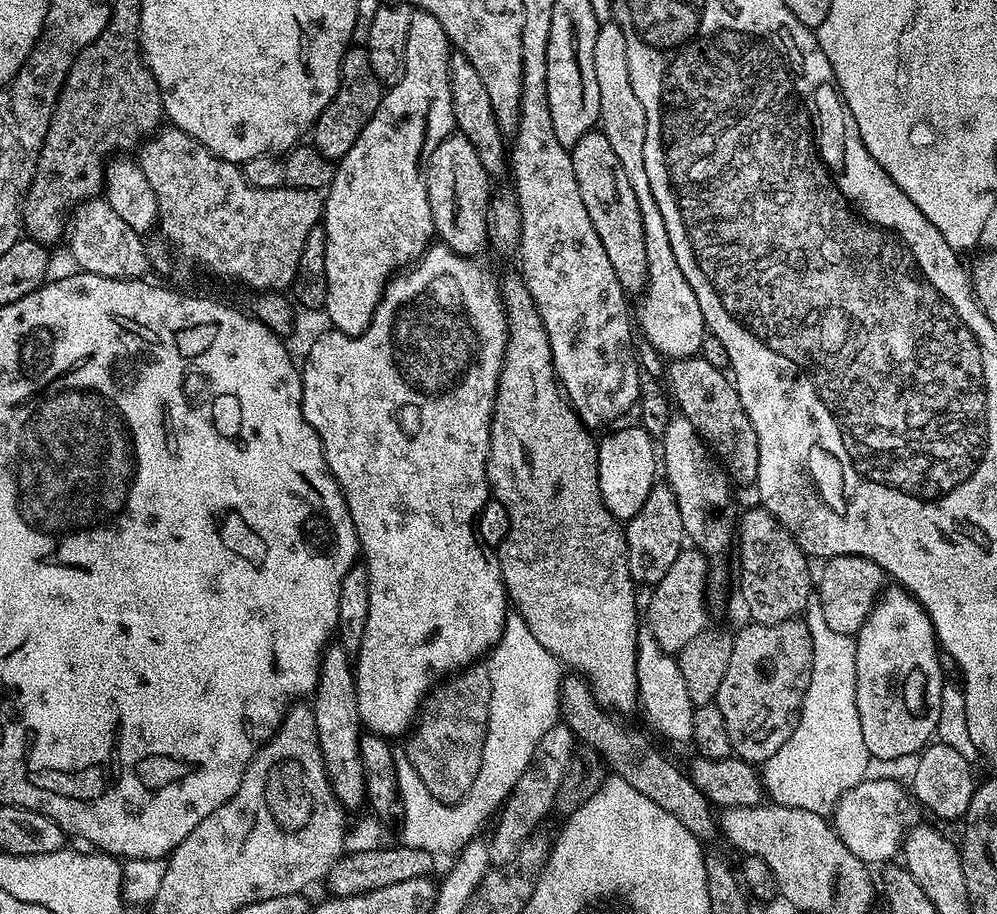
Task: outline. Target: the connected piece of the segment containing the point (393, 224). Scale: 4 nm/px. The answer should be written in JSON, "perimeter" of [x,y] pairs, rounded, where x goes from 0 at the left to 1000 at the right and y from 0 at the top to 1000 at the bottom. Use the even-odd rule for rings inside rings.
{"perimeter":[[[414,12],[411,37],[407,46],[407,68],[405,69],[403,85],[386,100],[379,120],[375,120],[375,129],[371,129],[371,133],[367,133],[363,147],[359,147],[359,155],[355,155],[355,160],[351,160],[349,167],[336,181],[333,197],[328,204],[327,213],[323,219],[323,248],[327,256],[327,330],[324,340],[329,341],[329,350],[333,353],[330,356],[336,362],[346,363],[348,368],[364,365],[367,357],[371,357],[371,348],[379,335],[381,323],[385,319],[385,314],[389,312],[390,305],[420,284],[434,261],[433,235],[431,234],[431,221],[427,212],[427,199],[425,198],[423,181],[427,174],[427,167],[433,166],[435,160],[439,160],[439,155],[443,155],[448,149],[454,148],[457,140],[457,130],[455,129],[453,108],[451,107],[451,85],[449,84],[449,69],[452,62],[453,57],[451,56],[449,38],[447,33],[443,33],[443,24],[439,24],[439,20],[435,20],[435,15],[430,13]]]}

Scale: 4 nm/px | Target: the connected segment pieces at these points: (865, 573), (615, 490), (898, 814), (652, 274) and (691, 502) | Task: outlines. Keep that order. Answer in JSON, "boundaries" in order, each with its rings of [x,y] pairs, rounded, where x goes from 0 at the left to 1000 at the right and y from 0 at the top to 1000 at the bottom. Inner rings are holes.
{"boundaries":[[[[864,607],[834,608],[829,609],[825,617],[827,618],[823,626],[820,626],[818,632],[818,655],[824,663],[828,685],[831,685],[832,689],[857,696],[864,687],[865,681],[872,674],[872,670],[882,655],[883,649],[887,646],[889,627],[875,612],[865,611]]],[[[635,466],[613,473],[599,487],[601,538],[604,540],[605,551],[614,565],[628,571],[642,560],[645,549],[658,528],[660,497],[659,493],[658,497],[656,495],[655,478],[644,467]]],[[[868,851],[861,860],[849,864],[849,869],[845,869],[840,877],[837,889],[837,905],[843,919],[853,930],[853,934],[857,934],[870,947],[886,946],[898,938],[895,937],[898,932],[900,935],[904,931],[907,916],[913,906],[911,887],[917,884],[908,859],[906,862],[895,853],[875,852]]],[[[616,24],[603,25],[600,42],[596,42],[596,81],[600,81],[604,142],[608,151],[612,151],[612,161],[616,163],[616,168],[620,168],[620,177],[624,177],[624,186],[628,186],[632,204],[636,204],[640,230],[646,244],[650,305],[641,325],[641,362],[642,359],[646,362],[647,370],[655,376],[651,377],[663,391],[674,394],[697,391],[701,386],[698,384],[706,376],[706,368],[708,369],[704,335],[700,335],[700,326],[696,326],[692,309],[688,309],[684,295],[680,295],[680,282],[676,282],[672,256],[668,256],[668,243],[664,243],[664,230],[660,230],[660,221],[656,221],[656,212],[652,208],[652,195],[648,195],[648,120],[644,120],[644,112],[640,112],[640,106],[632,94],[628,42]]],[[[681,453],[671,454],[664,485],[664,516],[670,520],[668,528],[680,549],[680,562],[684,562],[687,588],[711,611],[724,607],[736,595],[735,531],[700,470],[696,470],[692,457]]]]}

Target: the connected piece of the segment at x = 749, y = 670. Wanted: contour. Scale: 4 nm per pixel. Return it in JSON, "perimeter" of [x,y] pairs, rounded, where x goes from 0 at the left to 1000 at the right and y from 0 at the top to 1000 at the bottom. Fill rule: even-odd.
{"perimeter":[[[795,676],[783,683],[750,681],[742,693],[739,690],[735,695],[732,729],[728,729],[728,742],[724,742],[724,751],[720,751],[716,769],[720,777],[724,777],[724,786],[728,786],[728,803],[732,803],[735,824],[741,830],[755,838],[765,837],[792,807],[798,798],[798,784],[812,751],[815,724],[812,689],[805,677]]]}

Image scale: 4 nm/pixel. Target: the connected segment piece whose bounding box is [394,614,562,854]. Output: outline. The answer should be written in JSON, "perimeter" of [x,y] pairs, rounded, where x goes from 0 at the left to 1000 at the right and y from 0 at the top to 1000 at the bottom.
{"perimeter":[[[512,672],[506,682],[506,693],[488,719],[491,737],[491,772],[489,774],[489,805],[485,809],[483,838],[475,860],[458,880],[445,880],[419,851],[415,838],[408,827],[398,825],[397,861],[399,880],[405,883],[405,903],[400,918],[407,926],[427,930],[434,934],[450,932],[456,934],[478,918],[481,905],[489,893],[501,889],[510,870],[516,864],[520,851],[534,836],[540,821],[540,812],[563,787],[562,746],[564,728],[561,722],[532,694],[532,685],[522,673]]]}

